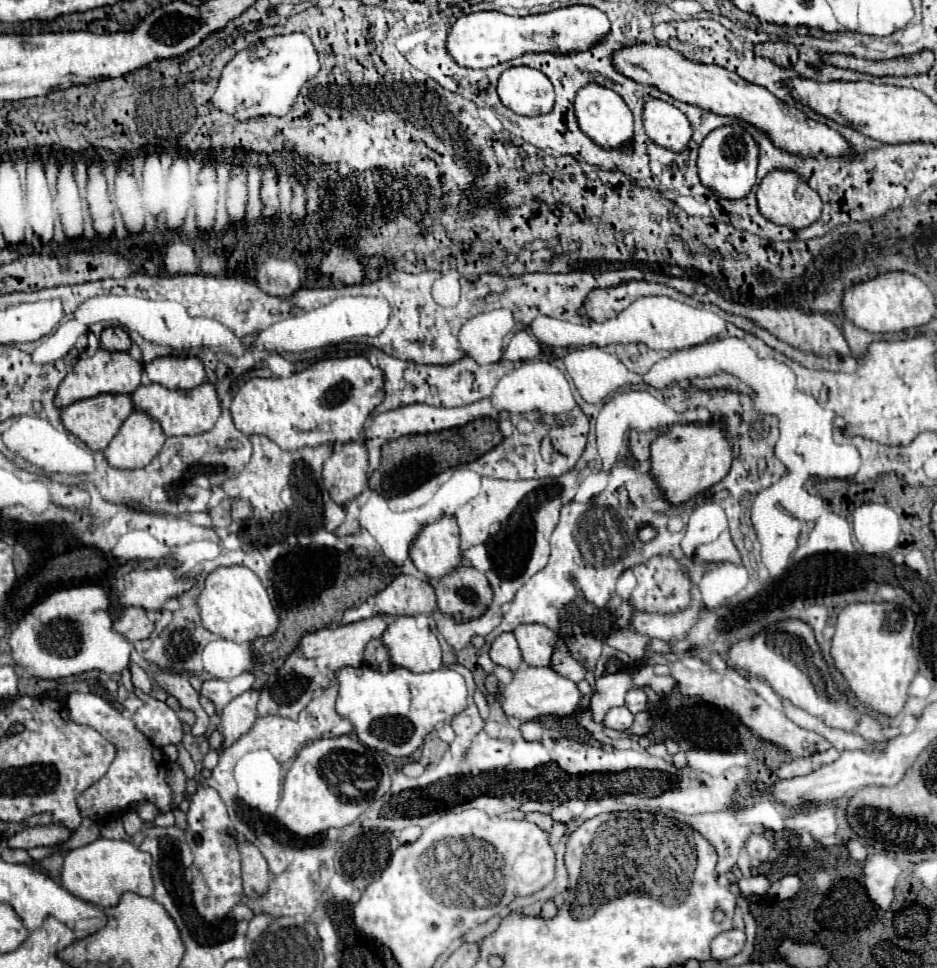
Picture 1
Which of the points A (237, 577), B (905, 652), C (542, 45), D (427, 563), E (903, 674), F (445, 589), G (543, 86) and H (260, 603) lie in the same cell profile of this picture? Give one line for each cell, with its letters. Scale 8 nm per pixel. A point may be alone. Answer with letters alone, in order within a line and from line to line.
A H
B E
C
D
F
G

